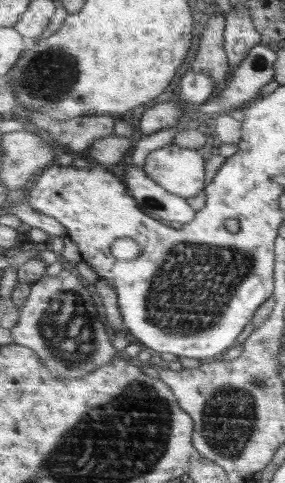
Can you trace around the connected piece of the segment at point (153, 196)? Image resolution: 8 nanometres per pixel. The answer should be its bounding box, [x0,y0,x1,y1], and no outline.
[125,165,197,225]

